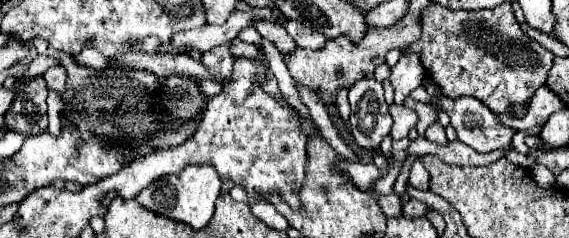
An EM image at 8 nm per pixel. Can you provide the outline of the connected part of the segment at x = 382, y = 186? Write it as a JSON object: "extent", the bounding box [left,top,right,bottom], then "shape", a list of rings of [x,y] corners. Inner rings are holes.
{"extent":[374,164,402,194],"shape":[[[390,164],[388,174],[382,176],[382,178],[378,178],[378,180],[374,182],[374,184],[376,184],[376,186],[374,186],[376,194],[390,194],[390,192],[392,192],[392,186],[394,186],[394,182],[396,182],[396,176],[400,174],[400,170],[402,170],[402,168]]]}

